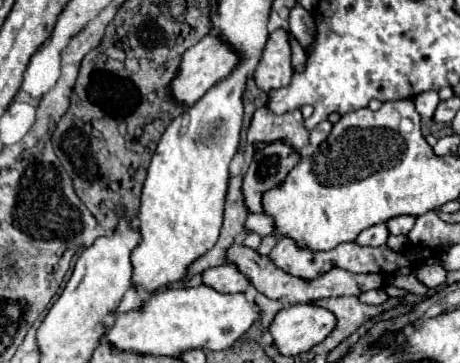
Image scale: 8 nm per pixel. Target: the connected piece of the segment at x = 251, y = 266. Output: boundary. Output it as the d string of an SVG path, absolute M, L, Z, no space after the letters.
M234 243L230 249L228 249L228 261L236 263L238 269L252 281L252 285L258 289L258 293L266 295L268 299L276 299L276 301L288 301L290 305L294 303L312 303L316 299L326 299L326 297L344 297L344 295L360 295L364 291L370 291L370 289L380 289L384 285L382 277L380 275L356 275L356 273L350 273L350 271L344 271L344 269L338 269L334 267L332 271L316 277L316 279L300 279L300 277L294 277L294 275L288 275L286 271L280 271L272 261L270 257L266 255L260 255L258 251L254 249L248 249L248 247L242 247L238 243Z

